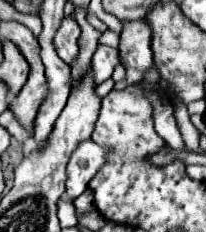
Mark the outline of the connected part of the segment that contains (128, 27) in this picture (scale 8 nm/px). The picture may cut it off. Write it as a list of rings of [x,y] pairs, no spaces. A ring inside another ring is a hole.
[[[144,20],[122,22],[120,60],[126,68],[126,82],[116,82],[116,90],[122,90],[134,82],[142,82],[144,74],[152,68],[154,62],[150,48],[150,26],[146,26]]]

